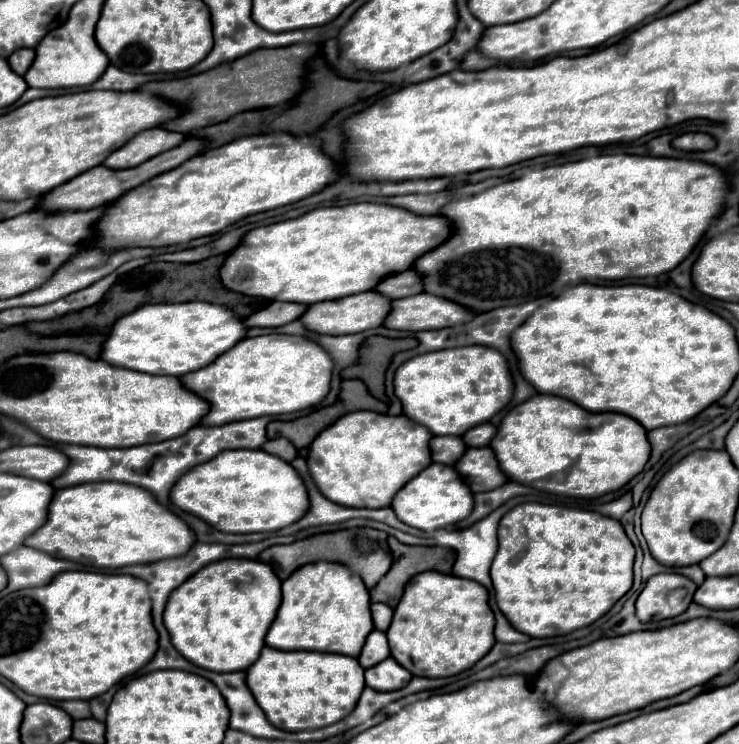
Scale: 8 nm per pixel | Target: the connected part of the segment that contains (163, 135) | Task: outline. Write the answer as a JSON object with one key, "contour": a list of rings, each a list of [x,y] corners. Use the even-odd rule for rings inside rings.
{"contour":[[[152,128],[136,134],[126,146],[112,152],[104,166],[108,168],[132,168],[140,166],[140,162],[146,162],[148,158],[154,158],[156,154],[162,154],[166,150],[176,148],[186,136],[180,132],[170,132],[166,128]]]}

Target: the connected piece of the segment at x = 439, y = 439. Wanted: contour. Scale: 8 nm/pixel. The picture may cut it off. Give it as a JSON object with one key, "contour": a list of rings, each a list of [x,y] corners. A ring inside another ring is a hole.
{"contour":[[[432,436],[430,438],[432,462],[452,466],[460,458],[460,454],[464,454],[464,450],[466,450],[466,444],[462,442],[462,438],[452,438],[452,436]]]}

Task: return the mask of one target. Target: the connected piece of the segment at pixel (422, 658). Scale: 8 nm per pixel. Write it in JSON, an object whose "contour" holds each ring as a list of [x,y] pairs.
{"contour":[[[442,572],[416,574],[406,584],[404,596],[394,610],[394,618],[386,634],[388,634],[392,658],[396,658],[396,662],[400,662],[400,666],[404,666],[414,676],[442,678],[442,676],[454,676],[458,672],[464,672],[472,668],[480,658],[484,658],[496,642],[494,614],[488,606],[488,590],[478,582],[458,578],[452,574],[442,574]]]}

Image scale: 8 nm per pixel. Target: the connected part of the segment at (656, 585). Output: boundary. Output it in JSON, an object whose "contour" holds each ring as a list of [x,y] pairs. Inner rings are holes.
{"contour":[[[682,574],[652,576],[636,600],[636,616],[642,622],[658,622],[682,614],[696,592],[696,584]]]}

